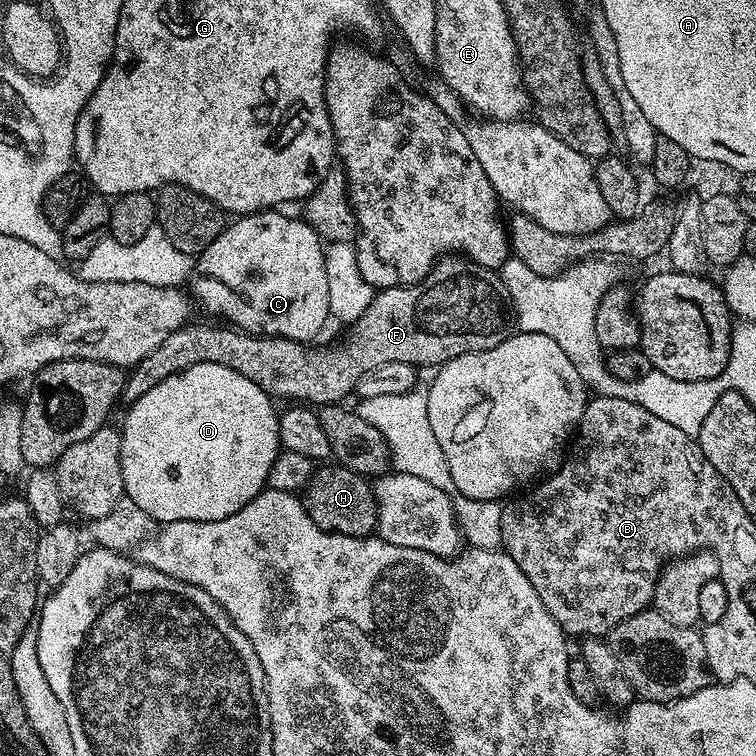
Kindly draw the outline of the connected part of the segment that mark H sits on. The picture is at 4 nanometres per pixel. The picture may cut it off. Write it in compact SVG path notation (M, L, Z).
M331 466L313 475L302 493L306 514L322 530L337 532L343 536L371 536L376 532L378 509L373 485L354 470Z

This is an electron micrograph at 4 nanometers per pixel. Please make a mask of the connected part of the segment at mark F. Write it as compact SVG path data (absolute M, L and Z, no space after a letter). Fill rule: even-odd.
M449 254L446 256L441 256L439 260L437 260L436 264L434 267L430 270L430 274L426 274L426 278L422 278L419 280L418 283L416 284L407 284L405 288L381 288L379 291L373 295L372 301L370 302L370 306L366 306L366 310L364 313L357 318L355 322L350 325L350 327L347 329L348 332L348 337L345 338L344 341L341 342L340 345L337 346L337 348L312 348L316 346L309 346L307 343L298 341L298 340L287 340L286 338L282 338L281 336L254 336L252 335L251 332L242 332L239 331L231 326L221 326L219 323L216 324L196 324L197 322L189 322L184 325L183 328L179 328L178 330L174 330L168 337L165 338L164 341L160 343L158 346L154 346L154 350L150 350L150 354L146 354L146 358L142 358L142 362L138 362L133 366L133 368L127 373L125 382L124 382L124 388L122 391L120 391L120 400L125 403L125 405L130 406L134 402L138 402L138 398L142 398L142 394L146 394L146 390L154 390L154 386L158 386L158 382L166 382L166 378L170 378L170 374L174 374L175 372L181 372L182 370L186 370L190 366L202 366L203 364L213 364L214 366L226 366L230 370L234 370L238 374L242 374L242 378L250 378L250 382L254 382L254 386L258 386L260 389L262 389L266 395L273 397L273 398L279 398L281 396L282 399L288 400L284 402L303 402L305 405L308 406L323 406L325 404L340 404L341 402L347 401L344 400L347 398L349 395L350 397L355 393L356 390L356 383L358 382L358 378L362 378L362 374L370 374L370 370L374 370L378 366L386 366L386 362L406 362L407 364L414 364L417 366L423 366L423 364L432 364L431 366L439 366L447 362L447 360L453 360L454 358L458 358L462 354L470 354L471 352L481 352L482 350L490 350L494 346L498 346L498 342L502 342L505 340L505 338L510 335L510 301L508 298L507 292L504 290L504 282L503 280L500 279L500 274L499 271L493 270L491 268L483 268L482 265L480 264L475 264L474 261L469 260L467 256L463 254Z

